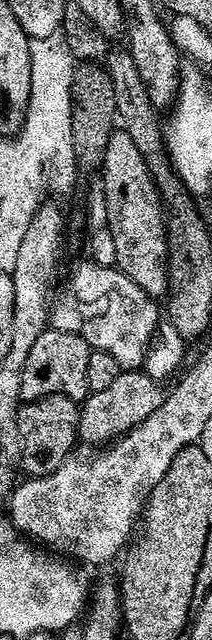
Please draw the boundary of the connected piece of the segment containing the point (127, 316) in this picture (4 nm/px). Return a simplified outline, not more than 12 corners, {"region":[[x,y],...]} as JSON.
{"region":[[79,263],[49,307],[120,368],[143,366],[161,307],[116,266]]}

